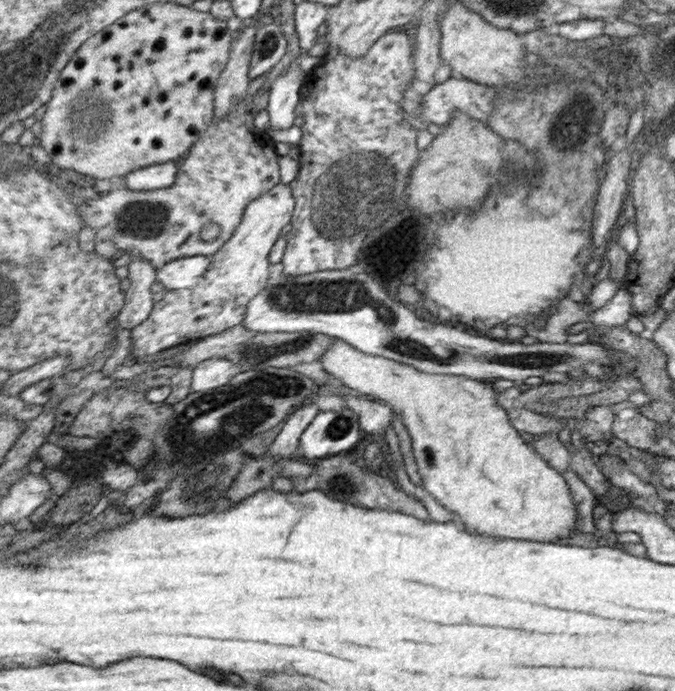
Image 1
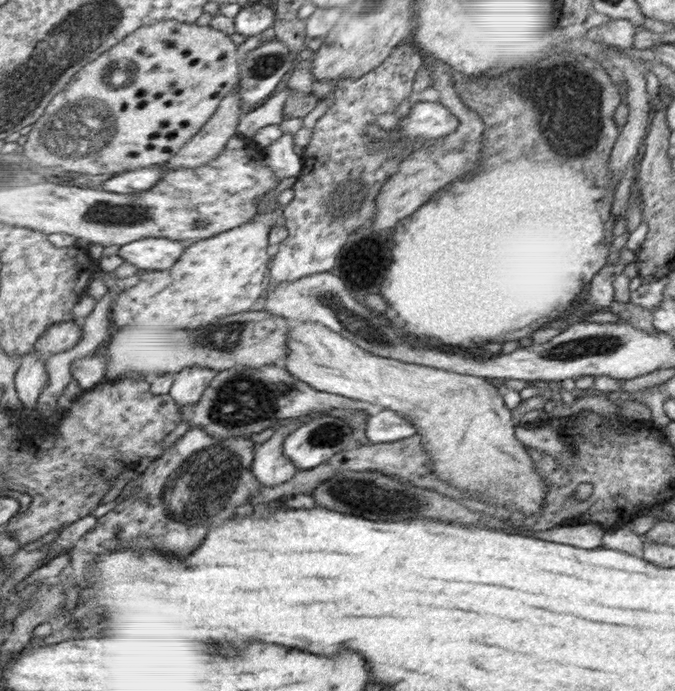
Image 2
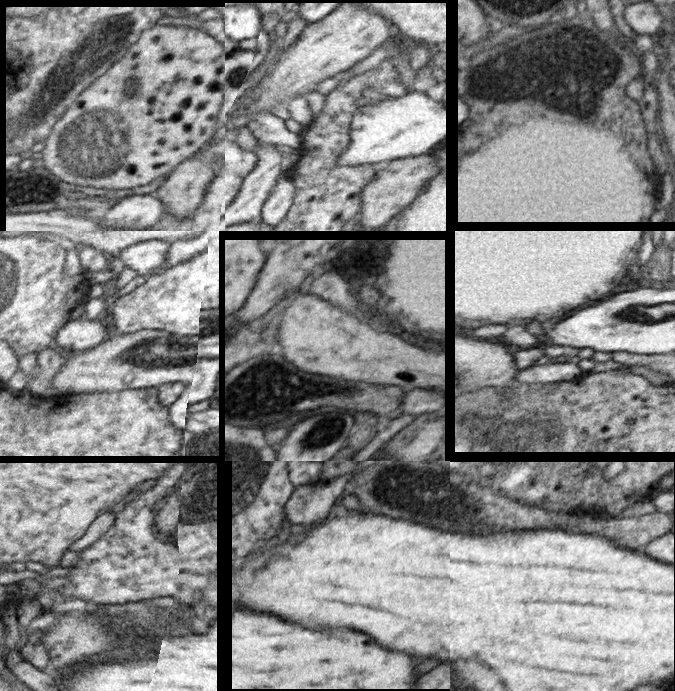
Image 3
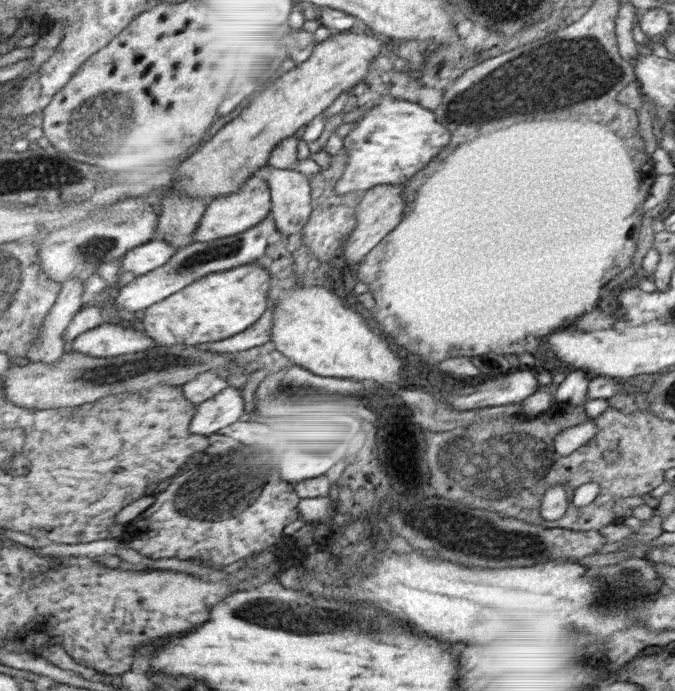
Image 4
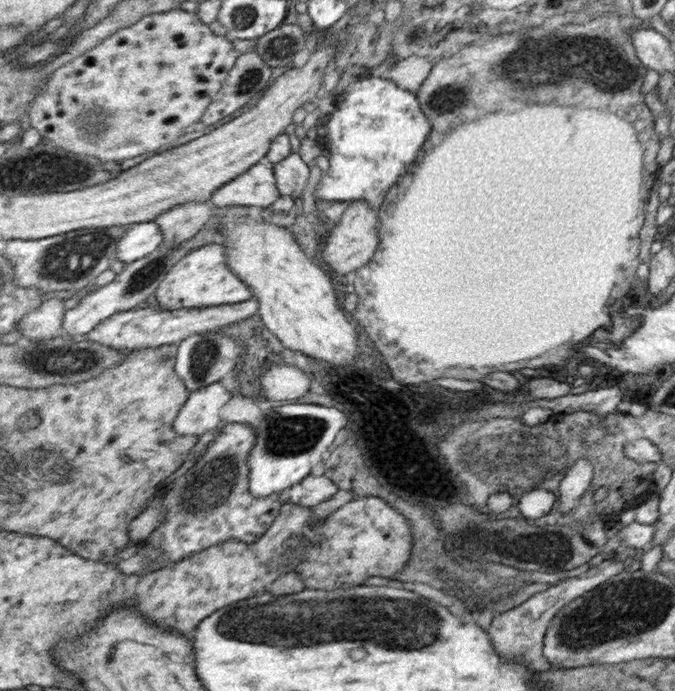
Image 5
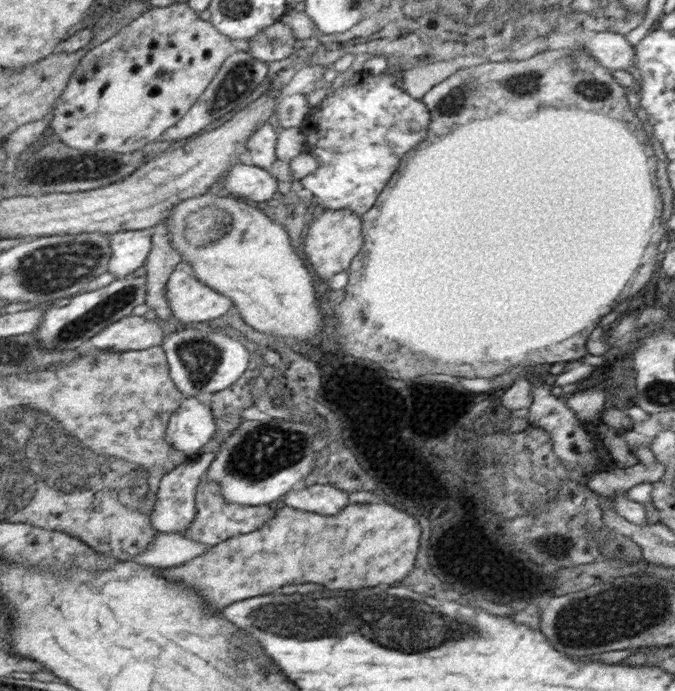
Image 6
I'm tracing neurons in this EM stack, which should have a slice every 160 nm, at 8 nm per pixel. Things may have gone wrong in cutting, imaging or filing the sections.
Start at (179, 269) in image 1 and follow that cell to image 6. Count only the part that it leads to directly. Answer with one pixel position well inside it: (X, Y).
(131, 251)

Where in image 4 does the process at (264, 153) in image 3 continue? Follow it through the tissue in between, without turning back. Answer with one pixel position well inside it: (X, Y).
(201, 259)

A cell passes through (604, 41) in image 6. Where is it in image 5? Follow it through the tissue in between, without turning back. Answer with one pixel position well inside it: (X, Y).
(651, 49)

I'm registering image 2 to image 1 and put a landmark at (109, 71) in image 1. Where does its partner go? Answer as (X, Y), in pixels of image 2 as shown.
(105, 94)

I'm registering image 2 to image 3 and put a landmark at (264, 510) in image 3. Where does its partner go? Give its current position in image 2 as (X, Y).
(244, 519)

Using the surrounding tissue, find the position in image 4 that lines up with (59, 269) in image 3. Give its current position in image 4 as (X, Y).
(67, 271)

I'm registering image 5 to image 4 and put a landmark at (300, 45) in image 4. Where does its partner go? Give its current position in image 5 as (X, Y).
(290, 50)

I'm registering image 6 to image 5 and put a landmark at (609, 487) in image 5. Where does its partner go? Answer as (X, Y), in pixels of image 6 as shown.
(596, 485)

